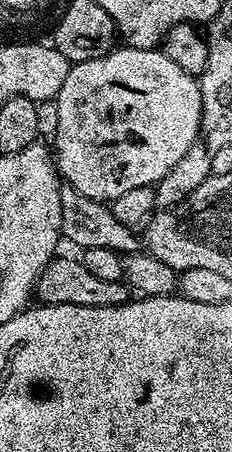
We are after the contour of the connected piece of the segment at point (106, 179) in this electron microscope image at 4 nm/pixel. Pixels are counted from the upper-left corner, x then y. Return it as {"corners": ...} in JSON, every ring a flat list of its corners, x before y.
{"corners":[[121,45,103,57,74,63,55,100,59,109,55,144,58,172,77,193,100,201,116,199,131,185,157,184,179,165,183,153,201,134,200,82,157,49]]}

